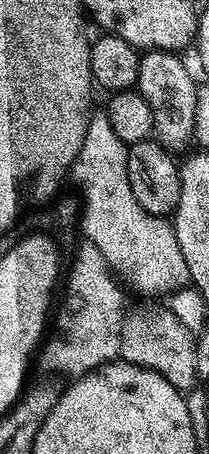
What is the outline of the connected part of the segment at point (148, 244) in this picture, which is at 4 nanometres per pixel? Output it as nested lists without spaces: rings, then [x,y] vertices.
[[[94,111],[89,117],[87,134],[83,138],[83,146],[79,150],[77,160],[73,163],[71,176],[77,179],[79,187],[85,191],[83,211],[79,217],[80,227],[85,227],[84,235],[94,240],[103,252],[104,258],[113,270],[122,268],[131,279],[145,292],[177,292],[184,284],[190,283],[187,262],[183,258],[183,250],[179,250],[177,235],[168,219],[150,216],[135,198],[131,190],[131,182],[127,178],[128,147],[115,134],[115,126],[111,126],[108,115],[104,111]]]

